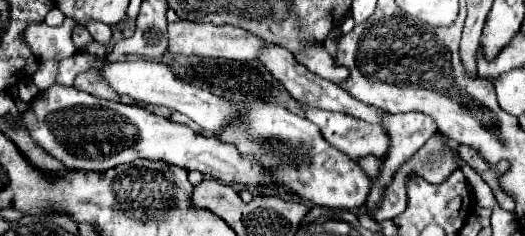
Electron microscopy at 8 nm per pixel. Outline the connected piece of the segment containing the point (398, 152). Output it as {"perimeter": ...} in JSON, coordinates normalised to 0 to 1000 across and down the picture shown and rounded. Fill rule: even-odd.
{"perimeter":[[[810,479],[745,487],[733,504],[730,538],[737,547],[745,581],[745,631],[741,631],[737,674],[730,674],[726,742],[710,767],[707,818],[699,835],[703,911],[714,894],[714,869],[726,852],[726,826],[733,809],[733,784],[741,784],[760,699],[771,691],[779,665],[787,665],[787,648],[832,564],[832,521]]]}

